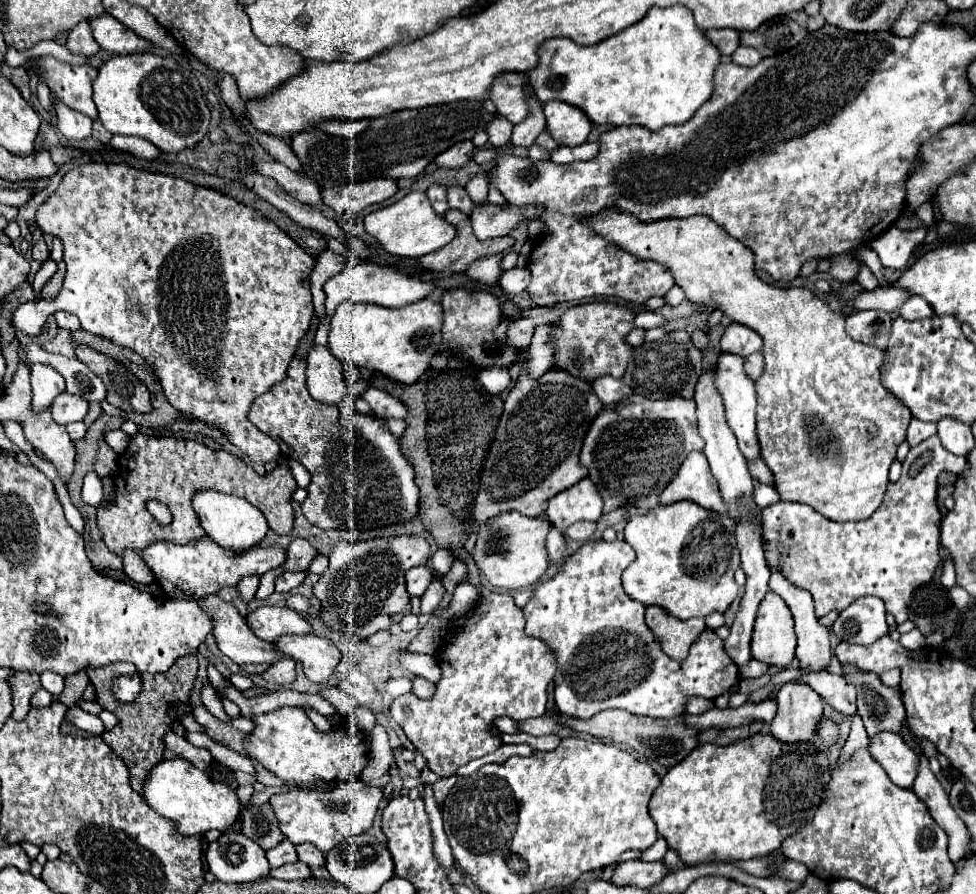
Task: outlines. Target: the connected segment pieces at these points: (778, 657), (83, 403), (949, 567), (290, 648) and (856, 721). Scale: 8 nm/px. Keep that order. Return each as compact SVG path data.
M769 591L757 611L751 653L767 665L787 667L795 657L795 645L791 611L779 595Z
M61 393L55 397L53 405L51 405L51 413L53 419L59 425L69 425L73 421L83 421L85 415L89 411L89 403L87 399L79 397L79 395L71 395L71 393Z
M947 557L947 559L943 561L941 583L943 583L943 587L947 587L947 589L955 585L955 565L953 565L953 557Z
M317 635L279 637L275 645L279 651L299 661L303 665L305 675L315 683L323 683L333 675L341 655L339 649L329 639Z
M859 715L853 717L853 725L851 725L851 733L849 733L849 739L845 741L841 753L839 753L839 759L841 763L845 763L849 757L853 757L853 753L861 747L867 747L867 733L865 733L865 727L863 727L863 721Z

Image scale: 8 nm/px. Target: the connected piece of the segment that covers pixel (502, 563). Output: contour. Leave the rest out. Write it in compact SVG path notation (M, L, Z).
M515 511L501 513L483 523L477 531L477 543L471 557L487 581L501 589L525 589L535 585L549 569L547 559L547 535L551 523L547 519L531 519Z

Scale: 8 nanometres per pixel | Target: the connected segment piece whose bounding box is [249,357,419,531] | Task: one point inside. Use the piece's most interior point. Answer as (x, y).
(357, 482)

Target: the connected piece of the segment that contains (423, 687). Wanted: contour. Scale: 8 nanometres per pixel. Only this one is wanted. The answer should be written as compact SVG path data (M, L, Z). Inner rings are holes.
M413 677L413 687L411 687L411 693L415 693L417 697L421 699L427 699L431 697L431 693L435 691L435 685L431 681L427 681L425 677Z

